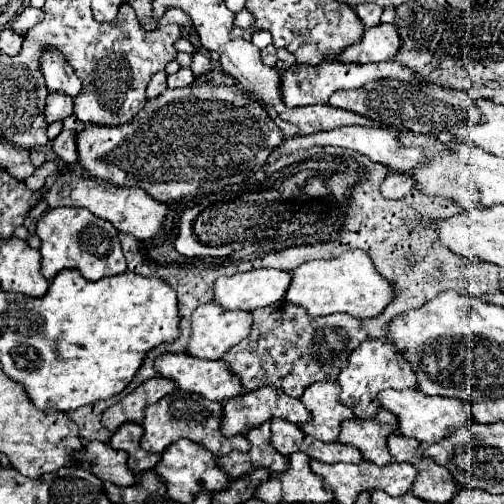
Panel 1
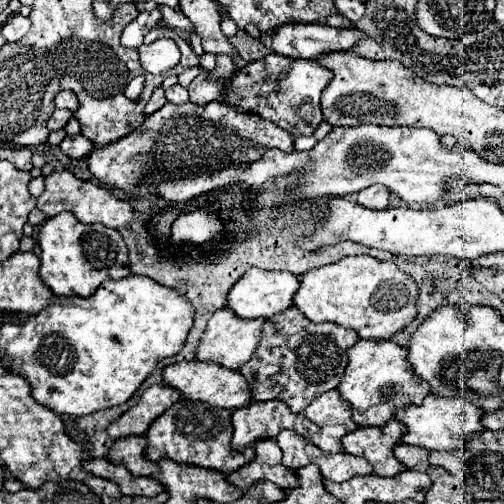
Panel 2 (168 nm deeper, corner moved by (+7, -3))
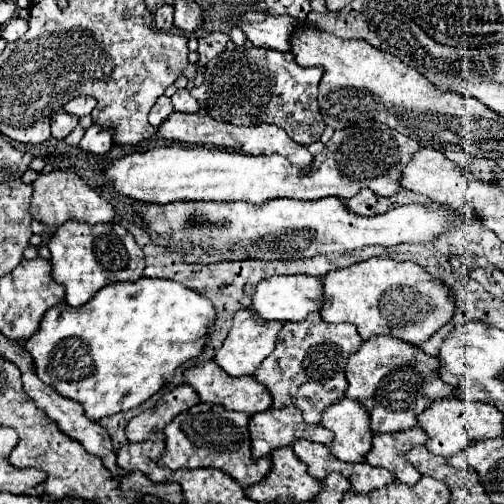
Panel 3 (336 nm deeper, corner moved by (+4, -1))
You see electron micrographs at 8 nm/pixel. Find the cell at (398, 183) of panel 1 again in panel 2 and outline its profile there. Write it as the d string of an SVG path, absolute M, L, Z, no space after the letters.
M372 186L372 188L366 188L364 192L356 194L356 202L364 208L372 208L372 210L386 210L388 208L388 190L386 188L380 188L380 186Z

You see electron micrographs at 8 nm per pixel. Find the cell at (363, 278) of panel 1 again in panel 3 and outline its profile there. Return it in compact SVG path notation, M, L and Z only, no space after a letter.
M377 256L323 276L321 318L325 322L355 324L363 340L375 334L389 334L403 342L419 344L447 324L453 310L455 300L449 296L447 286L413 262L395 262L389 256Z

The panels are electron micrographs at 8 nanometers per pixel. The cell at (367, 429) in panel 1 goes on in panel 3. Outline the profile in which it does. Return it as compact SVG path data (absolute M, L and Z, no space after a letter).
M419 426L395 434L375 434L373 446L365 456L365 462L371 466L381 466L389 470L399 482L413 486L421 478L421 474L405 460L405 452L415 444L425 444L425 442L427 434Z

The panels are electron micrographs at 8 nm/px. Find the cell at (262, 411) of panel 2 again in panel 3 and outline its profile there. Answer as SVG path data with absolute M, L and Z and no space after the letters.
M285 406L283 410L279 408L269 408L267 412L257 412L251 416L251 422L249 422L249 436L251 436L251 456L253 458L263 458L263 456L269 456L271 450L275 448L281 448L281 446L291 446L291 442L295 438L307 438L307 440L315 440L315 442L321 442L321 444L329 444L333 434L331 430L323 428L321 424L319 426L311 426L307 422L303 422L303 414L299 408L295 406Z

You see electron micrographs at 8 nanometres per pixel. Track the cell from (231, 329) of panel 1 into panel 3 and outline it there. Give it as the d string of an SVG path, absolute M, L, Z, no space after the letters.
M239 310L239 312L235 312L233 326L227 332L227 338L225 338L223 346L215 352L213 360L231 376L251 376L259 368L263 358L273 352L275 338L277 338L277 332L279 332L281 326L283 324L275 322L275 320L271 320L271 322L261 320L251 310Z

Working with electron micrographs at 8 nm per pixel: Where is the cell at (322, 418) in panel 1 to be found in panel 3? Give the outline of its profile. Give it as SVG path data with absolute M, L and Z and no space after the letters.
M341 398L323 412L321 424L335 434L329 446L335 458L343 462L363 462L371 448L373 432L369 428L369 414L359 402Z

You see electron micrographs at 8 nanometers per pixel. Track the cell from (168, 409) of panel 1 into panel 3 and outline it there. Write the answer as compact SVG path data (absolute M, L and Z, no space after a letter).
M199 402L175 416L171 424L165 426L165 450L163 458L159 458L159 466L167 466L171 470L177 468L219 468L233 476L243 488L259 482L269 470L267 464L259 464L259 460L251 458L251 444L247 434L249 416L243 412L225 410L219 404Z

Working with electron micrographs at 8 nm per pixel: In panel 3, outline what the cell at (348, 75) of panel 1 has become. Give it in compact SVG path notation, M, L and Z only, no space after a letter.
M247 46L235 52L225 50L207 64L205 82L193 88L191 94L205 102L205 110L215 118L239 126L253 126L259 122L271 122L283 128L291 140L307 146L317 142L325 130L325 122L319 112L317 94L323 68L303 68L295 62L291 52L277 52L267 48Z

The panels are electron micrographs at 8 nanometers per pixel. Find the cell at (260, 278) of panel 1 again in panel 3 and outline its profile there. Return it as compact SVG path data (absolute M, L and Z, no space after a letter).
M281 274L281 276L271 276L263 282L253 292L253 304L251 310L259 314L263 320L281 320L281 322L299 322L305 320L309 312L315 312L321 304L321 294L323 294L323 282L317 276L307 276L307 274Z

